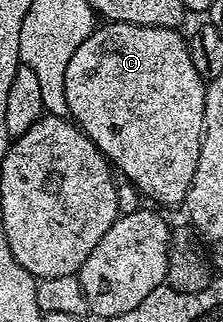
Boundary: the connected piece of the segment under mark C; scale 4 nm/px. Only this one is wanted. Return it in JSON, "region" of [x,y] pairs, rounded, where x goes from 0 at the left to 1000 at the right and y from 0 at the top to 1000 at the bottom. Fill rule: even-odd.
{"region":[[[475,68],[426,84],[413,109],[377,118],[377,130],[359,130],[341,168],[323,168],[323,193],[305,193],[305,220],[287,230],[287,304],[305,317],[305,342],[332,382],[404,425],[408,441],[475,481],[480,497],[534,537],[547,531],[646,606],[677,609],[682,618],[713,621],[726,634],[812,637],[861,578],[861,540],[879,540],[879,503],[897,491],[897,453],[906,450],[928,270],[928,252],[906,248],[897,230],[879,230],[879,205],[861,205],[861,180],[843,168],[834,127],[812,96],[771,87],[628,81],[623,75]]]}

